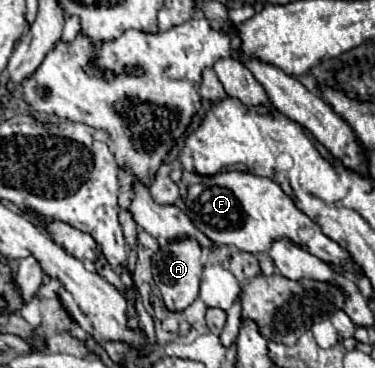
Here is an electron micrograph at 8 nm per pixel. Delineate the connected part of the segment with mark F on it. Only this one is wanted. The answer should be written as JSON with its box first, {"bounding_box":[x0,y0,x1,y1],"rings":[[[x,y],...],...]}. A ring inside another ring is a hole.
{"bounding_box":[186,172,356,276],"rings":[[[224,172],[216,176],[204,176],[200,184],[188,188],[186,196],[186,214],[192,224],[206,234],[214,244],[224,244],[238,248],[240,252],[266,252],[270,242],[280,238],[290,238],[294,244],[304,246],[310,254],[318,256],[324,262],[334,262],[344,266],[356,276],[350,256],[334,240],[324,236],[320,226],[310,220],[302,210],[296,208],[294,200],[284,194],[280,184],[264,176],[244,174],[244,172]],[[310,228],[308,238],[300,238],[300,230]]]}

